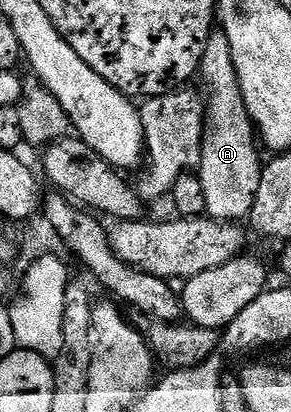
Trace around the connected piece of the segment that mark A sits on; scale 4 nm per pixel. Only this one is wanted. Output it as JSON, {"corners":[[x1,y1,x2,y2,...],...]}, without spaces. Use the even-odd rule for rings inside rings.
{"corners":[[220,29,214,30,207,41,201,57,200,79,205,86,205,134,201,141,199,164,205,215,222,223,245,221,255,205,255,193,259,193,263,159,257,156,259,143,255,138,253,120,245,108,229,42]]}

